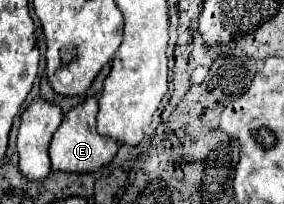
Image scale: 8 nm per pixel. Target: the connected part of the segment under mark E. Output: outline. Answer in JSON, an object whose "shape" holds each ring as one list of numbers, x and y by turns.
{"shape":[[89,96,81,104,69,110,65,114,61,126,55,130,55,136,49,146,49,158,53,170,63,172,95,172,101,166,109,164,117,152,117,142,113,138,101,136,95,128,95,116,97,116,97,96]]}

